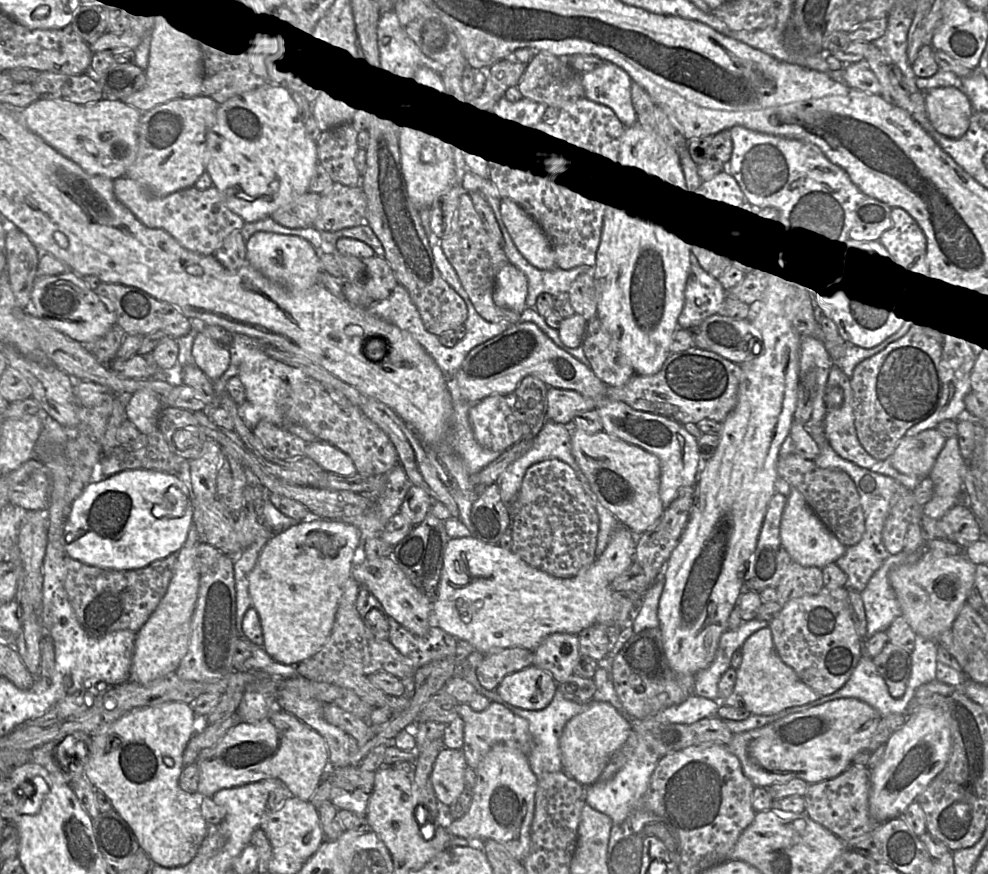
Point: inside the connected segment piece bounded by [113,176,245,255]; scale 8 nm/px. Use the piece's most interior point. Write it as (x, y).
(199, 220)

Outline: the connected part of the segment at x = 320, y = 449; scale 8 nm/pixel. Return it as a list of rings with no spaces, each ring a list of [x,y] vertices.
[[[316,439],[307,443],[304,455],[314,460],[328,473],[342,476],[357,473],[352,459],[328,442]]]

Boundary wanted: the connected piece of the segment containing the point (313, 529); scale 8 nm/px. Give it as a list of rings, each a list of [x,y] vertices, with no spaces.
[[[310,517],[275,533],[262,548],[249,574],[249,594],[262,626],[262,647],[275,661],[297,665],[317,653],[327,642],[344,585],[351,577],[352,559],[359,542],[357,527],[342,520]]]

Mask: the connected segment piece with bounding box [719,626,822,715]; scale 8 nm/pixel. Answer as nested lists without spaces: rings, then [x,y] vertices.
[[[768,626],[750,635],[742,645],[741,651],[742,660],[739,668],[736,669],[737,675],[734,690],[727,699],[719,701],[720,703],[735,708],[744,707],[751,714],[755,715],[771,715],[793,706],[808,704],[822,697],[819,693],[806,685],[797,673],[782,661],[775,649],[772,632]]]

